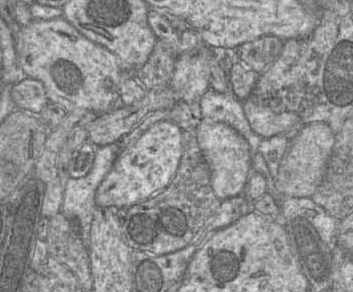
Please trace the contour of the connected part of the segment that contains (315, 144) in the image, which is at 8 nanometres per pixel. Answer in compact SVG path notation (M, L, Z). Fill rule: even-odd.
M324 122L305 125L290 141L289 148L281 160L275 181L279 195L293 198L311 198L322 183L335 143L335 133Z

